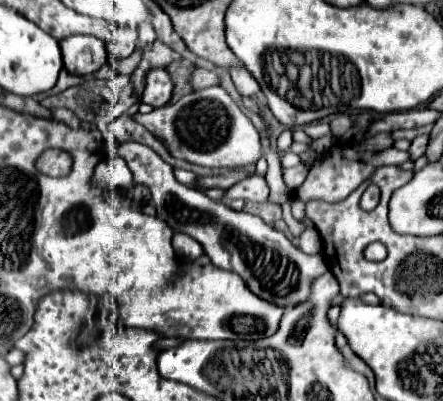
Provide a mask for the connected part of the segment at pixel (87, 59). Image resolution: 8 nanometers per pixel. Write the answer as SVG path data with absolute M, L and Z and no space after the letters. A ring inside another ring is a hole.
M69 36L61 44L63 68L69 74L85 76L97 72L103 64L107 64L107 50L105 44L95 36Z

